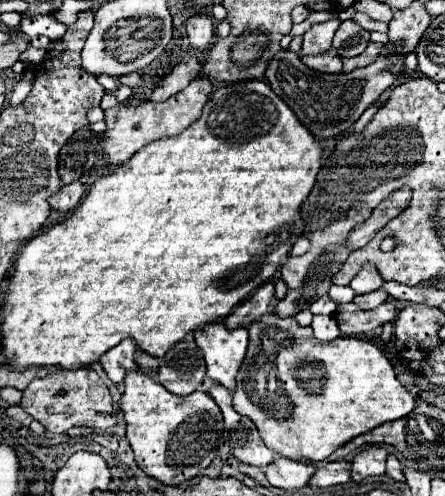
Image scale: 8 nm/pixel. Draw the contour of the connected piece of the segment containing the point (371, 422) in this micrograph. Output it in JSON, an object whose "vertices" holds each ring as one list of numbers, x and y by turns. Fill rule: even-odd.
{"vertices":[[257,320,249,326,249,350,237,374,237,388,233,392,235,410,247,414,255,422,267,448,289,460,321,462,355,436,413,412,415,398,397,380,391,362,373,342,351,336,341,336,333,342,287,338,287,322,279,322,279,328,281,330,277,330,275,320]]}

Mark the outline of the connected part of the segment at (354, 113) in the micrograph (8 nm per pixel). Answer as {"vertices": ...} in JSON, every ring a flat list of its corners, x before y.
{"vertices":[[387,42,385,52,377,56,375,62,371,62,365,68,357,68,353,72,341,72,341,74,321,74,311,68,307,68,301,58,291,50,279,50,273,60,267,64,265,78,269,86,275,90,275,94,285,100,285,104,295,112,295,116,317,136,317,138,329,138,337,136,345,130,351,130,357,118,387,90,391,88,397,78,389,70,389,56,401,56,397,52,395,42]]}

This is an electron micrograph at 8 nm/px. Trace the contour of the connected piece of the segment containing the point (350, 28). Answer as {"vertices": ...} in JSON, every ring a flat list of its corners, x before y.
{"vertices":[[345,20,335,32,333,48,341,58,353,58,365,50,367,42,369,42,369,32,363,30,353,20]]}

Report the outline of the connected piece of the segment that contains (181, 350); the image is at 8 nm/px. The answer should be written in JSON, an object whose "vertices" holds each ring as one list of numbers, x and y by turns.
{"vertices":[[181,340,167,354,167,362,159,364,157,380,173,394,187,396,195,392,205,378,205,360,195,342]]}

